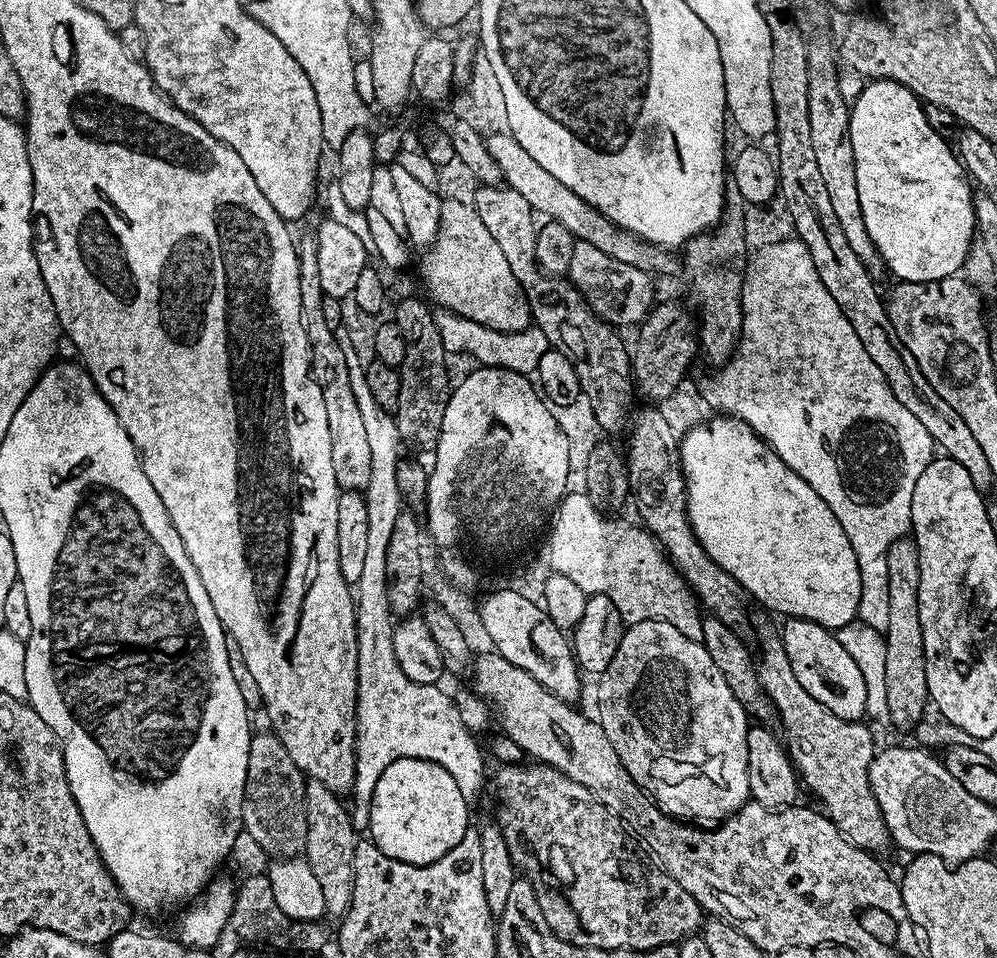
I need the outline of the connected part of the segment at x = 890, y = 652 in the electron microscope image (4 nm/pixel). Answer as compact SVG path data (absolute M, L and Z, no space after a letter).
M911 535L900 537L890 546L886 558L888 570L888 593L890 594L890 626L886 626L886 706L888 720L896 728L912 728L924 716L924 707L929 707L928 683L926 682L926 658L922 642L922 622L918 618L918 550Z

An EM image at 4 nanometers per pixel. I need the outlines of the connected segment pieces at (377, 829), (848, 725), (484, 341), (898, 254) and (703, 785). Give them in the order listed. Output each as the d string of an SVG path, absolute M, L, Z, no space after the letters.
M398 758L382 770L366 813L370 839L386 854L407 864L433 864L470 830L470 801L462 798L458 782L442 766L418 758Z
M764 624L760 628L760 656L758 652L758 663L756 673L760 684L764 688L772 702L773 708L778 713L779 723L784 723L784 732L788 735L786 750L799 775L808 783L813 794L821 800L823 811L828 819L836 824L837 830L843 834L844 839L856 844L864 852L881 854L892 844L892 836L888 833L886 822L882 818L882 810L872 793L868 771L872 765L872 757L876 755L877 745L872 745L872 732L864 725L864 722L853 722L838 718L826 706L822 706L806 690L802 690L802 682L794 678L794 670L790 666L790 658L786 658L784 642L779 631L776 632L770 625Z
M437 307L433 311L432 321L438 326L445 353L465 352L466 355L473 356L476 359L475 363L480 366L499 368L517 374L532 374L535 373L538 362L542 362L542 354L550 350L546 334L542 334L542 330L535 326L517 332L499 332L443 307Z
M873 79L851 105L849 138L853 143L858 202L870 241L897 281L925 284L957 275L968 258L976 231L976 205L970 177L957 153L936 133L924 113L925 105L905 85Z
M665 620L629 624L624 629L624 636L610 666L600 673L598 683L598 722L606 738L610 738L614 750L618 750L618 758L622 758L622 766L626 766L630 778L634 778L636 785L649 793L669 816L691 818L696 822L720 822L749 803L750 717L744 710L744 704L734 698L734 690L730 690L722 670L714 666L714 658L710 658L701 641L686 638L686 634Z

